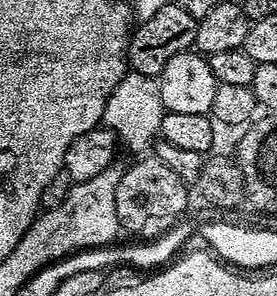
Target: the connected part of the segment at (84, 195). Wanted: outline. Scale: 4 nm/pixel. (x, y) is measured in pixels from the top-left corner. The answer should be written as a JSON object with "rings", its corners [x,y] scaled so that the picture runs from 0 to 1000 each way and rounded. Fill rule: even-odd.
{"rings":[[[404,564],[365,578],[318,611],[267,615],[235,659],[235,686],[220,699],[144,716],[126,747],[90,780],[76,807],[83,834],[97,848],[155,848],[155,834],[199,821],[199,848],[231,868],[264,858],[264,834],[282,834],[289,848],[307,841],[365,841],[404,824],[415,797],[437,787],[430,743],[422,740],[422,672],[415,669],[415,635],[430,615],[433,574]]]}

